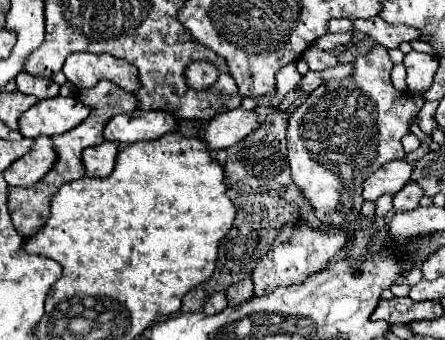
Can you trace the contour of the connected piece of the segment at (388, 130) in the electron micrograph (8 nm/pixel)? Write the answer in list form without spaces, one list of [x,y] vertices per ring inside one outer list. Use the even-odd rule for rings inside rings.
[[[375,46],[367,56],[355,60],[355,76],[319,86],[289,118],[291,178],[325,226],[345,228],[355,222],[363,206],[363,180],[385,162],[405,158],[401,138],[409,134],[411,120],[419,114],[423,102],[405,98],[403,92],[393,88],[391,68],[387,50]]]

